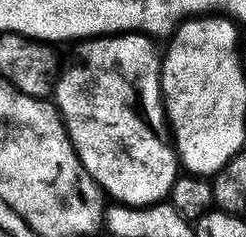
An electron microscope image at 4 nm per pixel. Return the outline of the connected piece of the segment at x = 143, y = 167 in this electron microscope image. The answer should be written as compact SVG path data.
M120 32L117 36L94 36L90 40L79 41L75 45L76 57L63 65L62 71L54 81L54 103L64 119L64 125L68 130L68 137L78 154L80 161L94 178L94 182L115 203L126 204L129 208L145 208L148 204L159 204L167 201L172 194L172 187L176 177L181 175L182 165L176 154L176 145L170 135L170 125L164 111L164 91L160 85L161 53L156 53L157 41L151 36L145 36L142 32Z

